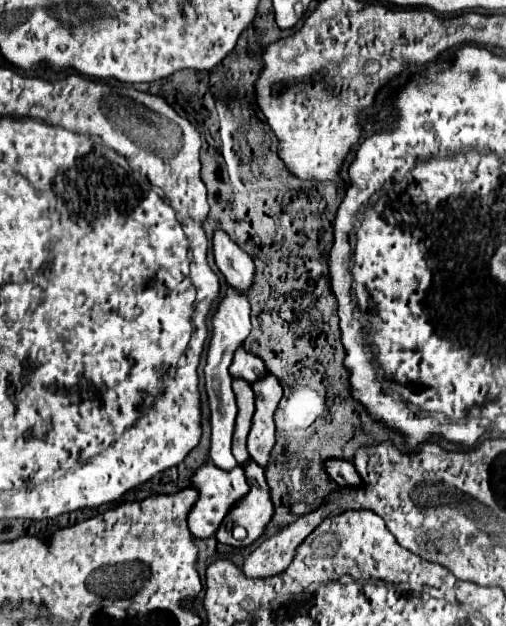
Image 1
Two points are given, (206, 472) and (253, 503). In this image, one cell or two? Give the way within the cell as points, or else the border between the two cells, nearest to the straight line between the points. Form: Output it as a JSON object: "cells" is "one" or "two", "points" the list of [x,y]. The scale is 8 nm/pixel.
{"cells":"two","points":[[214,536],[219,525],[222,524],[223,519],[232,509],[232,506],[237,501],[242,500],[249,492],[249,484],[242,466]]}

